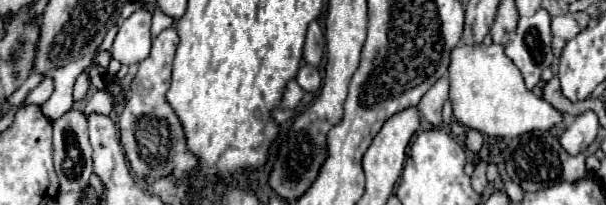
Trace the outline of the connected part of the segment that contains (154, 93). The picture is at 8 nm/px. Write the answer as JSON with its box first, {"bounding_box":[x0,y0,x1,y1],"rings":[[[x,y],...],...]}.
{"bounding_box":[119,27,197,181],"rings":[[[173,27],[161,31],[153,39],[151,53],[147,59],[139,63],[137,75],[133,77],[129,87],[131,91],[129,99],[125,101],[123,113],[119,117],[121,145],[125,149],[127,161],[131,163],[135,175],[149,181],[155,181],[157,177],[165,177],[165,175],[173,175],[175,179],[181,179],[185,173],[197,167],[197,157],[189,153],[185,145],[185,131],[181,129],[181,121],[177,121],[173,107],[165,99],[165,93],[171,83],[171,63],[177,43],[179,43],[179,35]]]}

